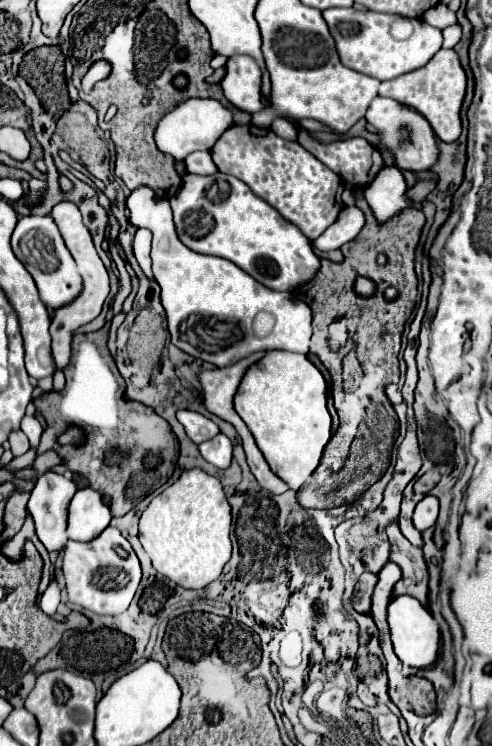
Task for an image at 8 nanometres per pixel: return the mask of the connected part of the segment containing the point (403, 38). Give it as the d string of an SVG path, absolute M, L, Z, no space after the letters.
M353 7L327 9L323 11L323 19L327 21L329 31L337 43L341 63L379 81L387 81L423 67L441 49L443 43L441 31L423 19L377 11L355 11Z

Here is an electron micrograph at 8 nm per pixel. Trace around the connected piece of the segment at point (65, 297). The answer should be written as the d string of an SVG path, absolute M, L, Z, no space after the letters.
M35 215L21 217L13 231L11 247L13 247L15 257L25 265L25 269L35 279L41 301L47 307L57 309L59 305L65 305L67 301L71 301L79 295L83 281L79 277L79 271L77 271L77 265L75 265L71 253L67 251L67 247L63 243L63 237L61 237L55 221L49 215L47 217L35 217Z

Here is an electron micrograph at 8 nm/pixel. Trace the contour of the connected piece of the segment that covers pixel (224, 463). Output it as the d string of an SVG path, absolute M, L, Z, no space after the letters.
M217 433L217 437L213 437L209 441L203 441L199 445L199 453L203 455L205 461L215 465L217 469L227 469L231 465L233 445L223 433Z

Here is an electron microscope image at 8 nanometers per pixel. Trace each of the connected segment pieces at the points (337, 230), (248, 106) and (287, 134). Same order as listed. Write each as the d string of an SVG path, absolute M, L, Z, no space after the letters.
M346 189L342 193L342 201L345 206L341 209L337 221L333 225L329 225L323 233L313 241L315 247L319 247L321 251L331 251L340 249L343 243L349 243L365 225L365 217L363 213L353 207L355 205L355 196L352 189Z
M233 55L225 63L225 79L221 81L225 97L247 113L257 113L259 109L265 109L263 97L261 97L261 71L251 61L251 57Z
M273 119L270 129L286 140L297 141L298 129L293 122L287 119Z

